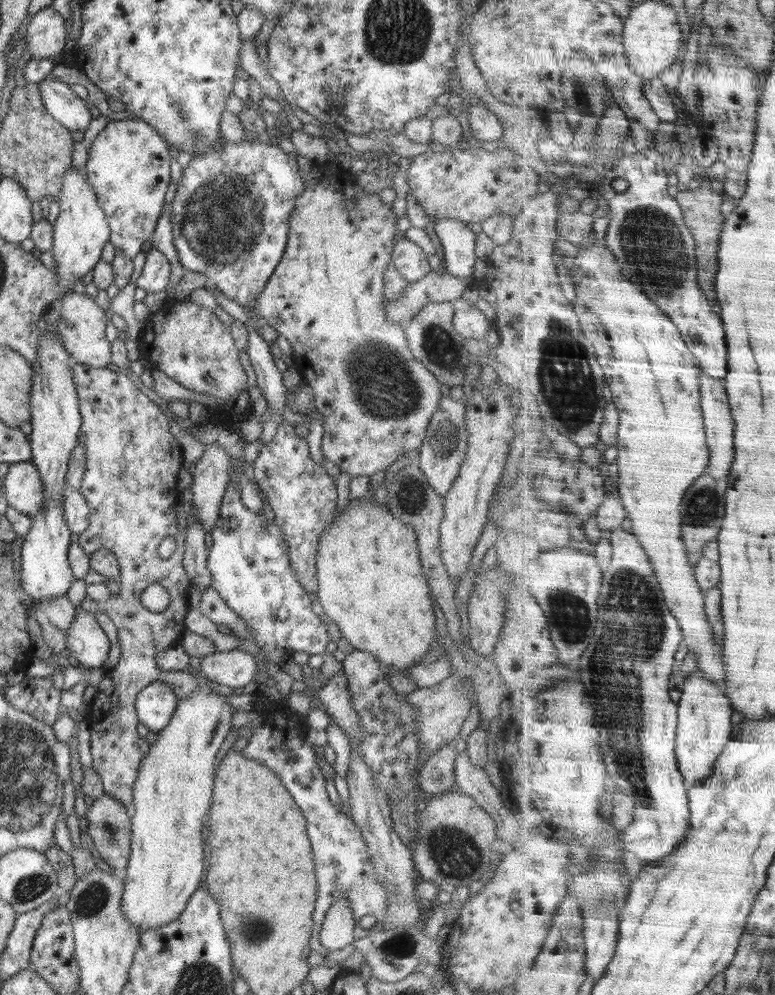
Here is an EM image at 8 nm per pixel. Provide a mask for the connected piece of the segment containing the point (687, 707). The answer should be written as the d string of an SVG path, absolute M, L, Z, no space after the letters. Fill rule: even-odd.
M702 670L693 672L686 680L684 694L678 700L677 756L686 786L690 790L714 774L720 756L734 736L733 703L727 692L712 680L706 679L706 675Z

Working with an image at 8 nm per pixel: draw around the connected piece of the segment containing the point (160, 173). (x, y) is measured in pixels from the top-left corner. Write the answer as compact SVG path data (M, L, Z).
M138 119L108 121L88 152L86 177L96 192L98 203L106 213L106 221L112 230L109 241L126 255L127 260L134 260L136 254L142 250L142 245L153 236L156 222L162 214L166 190L171 183L170 160L172 156L164 138L152 126Z

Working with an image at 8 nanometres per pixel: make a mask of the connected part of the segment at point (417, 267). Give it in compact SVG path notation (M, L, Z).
M398 237L392 249L392 260L398 272L409 282L424 278L432 270L428 265L427 254L409 239Z

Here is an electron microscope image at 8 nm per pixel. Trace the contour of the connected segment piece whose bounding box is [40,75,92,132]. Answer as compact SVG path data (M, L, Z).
M52 75L46 76L40 82L40 91L44 107L64 128L71 132L85 132L90 122L87 102L79 98L68 86L60 80L54 81Z

